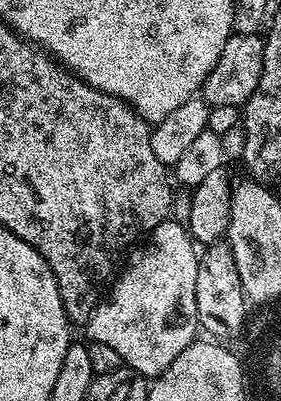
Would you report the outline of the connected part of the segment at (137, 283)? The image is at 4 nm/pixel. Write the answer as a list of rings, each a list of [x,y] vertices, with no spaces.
[[[173,219],[162,221],[151,229],[145,241],[142,254],[121,270],[84,329],[90,332],[90,341],[113,347],[123,366],[147,379],[154,379],[199,336],[196,311],[199,254],[189,228]]]

